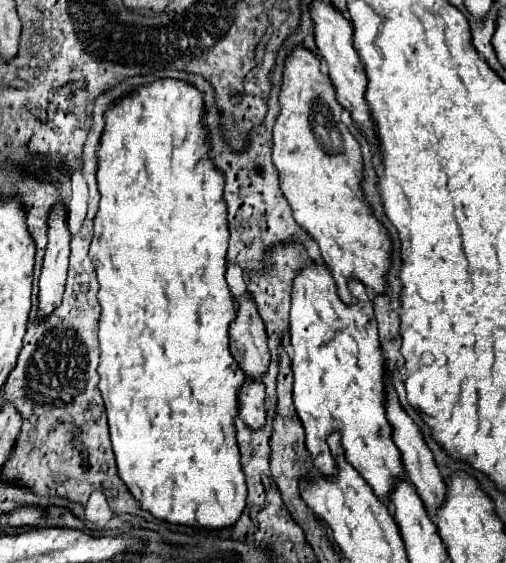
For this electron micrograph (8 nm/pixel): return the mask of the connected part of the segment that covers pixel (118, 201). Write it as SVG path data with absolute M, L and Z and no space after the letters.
M159 79L151 85L143 85L139 87L135 93L119 99L113 109L109 113L105 113L105 133L101 137L101 143L99 143L99 169L97 169L97 183L99 183L99 193L101 193L101 205L99 205L99 211L97 211L97 217L95 217L95 237L93 237L93 243L91 243L91 251L89 251L89 257L93 261L93 267L97 271L97 281L101 285L99 289L99 303L101 303L101 319L99 319L99 345L101 345L101 363L99 363L99 389L101 389L101 395L103 395L103 401L105 401L105 409L107 409L107 419L109 419L109 433L111 433L111 443L113 443L113 453L115 453L115 459L117 459L117 475L123 479L123 483L127 485L127 489L131 491L131 495L135 497L135 501L139 503L139 507L143 511L149 511L153 517L161 519L161 521L167 521L167 523L173 523L173 525L187 525L187 527L193 527L193 529L207 529L207 531L215 531L215 529L227 529L227 527L233 527L233 523L237 523L237 519L241 517L241 511L245 509L247 505L247 487L245 487L245 475L241 471L241 465L239 465L239 447L237 447L237 441L235 441L235 417L237 417L237 411L239 411L239 399L237 399L237 393L241 389L241 385L245 383L245 375L243 371L239 369L239 365L235 363L231 351L229 351L229 325L233 323L235 319L235 301L231 299L229 295L229 287L227 287L227 281L225 281L225 251L227 251L227 239L229 239L229 231L225 227L225 201L223 201L223 177L221 177L221 171L215 169L215 165L209 161L209 145L205 143L205 127L201 123L201 117L203 117L203 95L187 85L185 81L175 81L175 79Z

